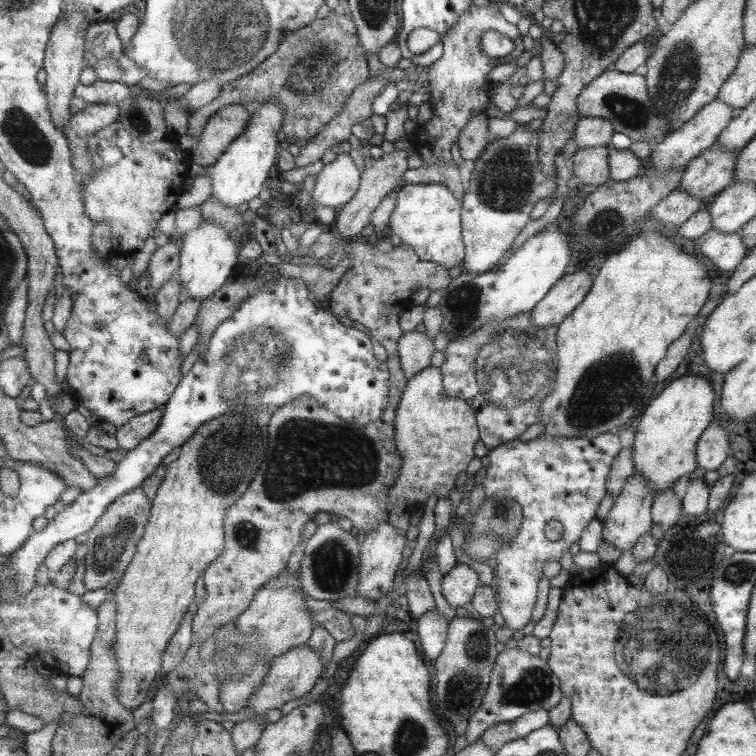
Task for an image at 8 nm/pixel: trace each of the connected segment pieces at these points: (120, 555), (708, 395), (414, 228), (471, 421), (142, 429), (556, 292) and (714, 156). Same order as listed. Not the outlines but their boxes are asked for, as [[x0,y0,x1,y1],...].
[[84,488,152,590],[632,376,714,494],[389,184,465,270],[388,366,478,511],[117,407,164,451],[532,272,592,328],[679,146,738,199]]

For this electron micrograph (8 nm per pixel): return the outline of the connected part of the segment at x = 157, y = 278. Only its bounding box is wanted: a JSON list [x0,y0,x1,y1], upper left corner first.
[148,236,181,292]

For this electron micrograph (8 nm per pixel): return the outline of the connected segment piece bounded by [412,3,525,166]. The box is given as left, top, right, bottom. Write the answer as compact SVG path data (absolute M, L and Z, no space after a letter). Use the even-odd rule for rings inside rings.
M491 3L488 7L472 4L461 19L457 20L452 31L442 36L444 55L429 67L428 80L424 83L426 94L430 96L427 102L434 115L432 120L413 133L412 145L414 151L420 154L419 161L424 166L455 164L450 149L461 139L461 133L466 124L469 124L469 120L478 114L487 114L488 108L495 105L492 102L492 88L486 88L486 86L492 86L492 82L488 79L490 70L499 65L511 63L525 52L521 38L517 26L509 24L502 16L498 3ZM488 30L498 31L508 36L514 42L514 51L503 58L493 58L483 54L478 41L481 33Z

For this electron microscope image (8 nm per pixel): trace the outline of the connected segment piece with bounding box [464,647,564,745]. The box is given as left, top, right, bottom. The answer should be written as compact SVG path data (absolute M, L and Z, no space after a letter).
M504 648L497 656L489 690L482 700L482 706L474 712L469 726L466 727L466 741L470 745L474 744L495 724L516 720L527 712L536 712L542 708L549 710L556 707L563 698L561 679L550 668L546 658L540 660L538 656L532 656L518 648Z

